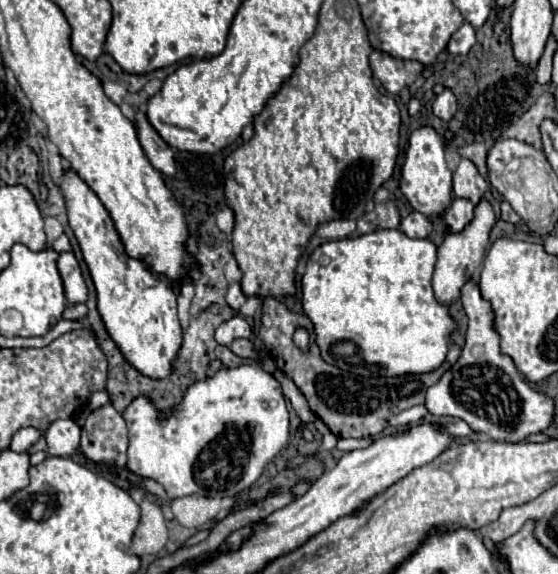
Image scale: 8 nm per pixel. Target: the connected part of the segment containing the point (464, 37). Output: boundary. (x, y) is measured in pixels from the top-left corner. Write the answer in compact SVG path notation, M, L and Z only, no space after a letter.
M463 23L455 33L453 37L449 39L449 53L469 53L469 49L475 45L475 29L469 25L469 23Z

